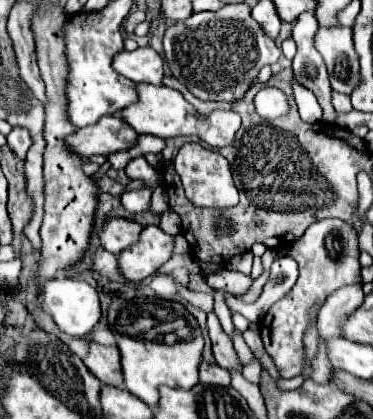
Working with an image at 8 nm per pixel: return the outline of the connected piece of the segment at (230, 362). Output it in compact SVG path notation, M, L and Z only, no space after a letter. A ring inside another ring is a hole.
M214 312L208 314L208 336L212 342L212 352L216 358L216 364L222 368L234 368L234 370L242 370L242 364L232 348L232 340L224 334L218 318Z

